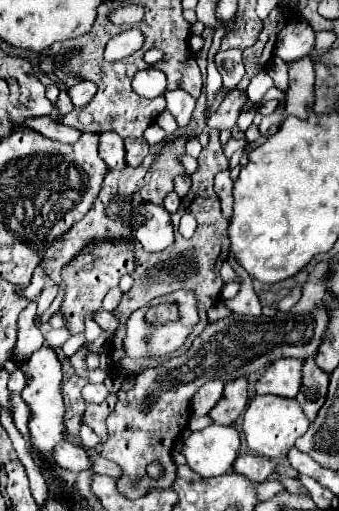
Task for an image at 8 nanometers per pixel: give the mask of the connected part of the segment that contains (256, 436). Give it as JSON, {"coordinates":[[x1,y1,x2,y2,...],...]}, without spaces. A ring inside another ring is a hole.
{"coordinates":[[274,394,256,396,246,408,244,424,242,424,248,448,258,456,266,456,266,458,286,456,288,450,294,446,294,442,306,434,308,426,310,426,308,418,304,416,304,410,294,398,284,398]]}

